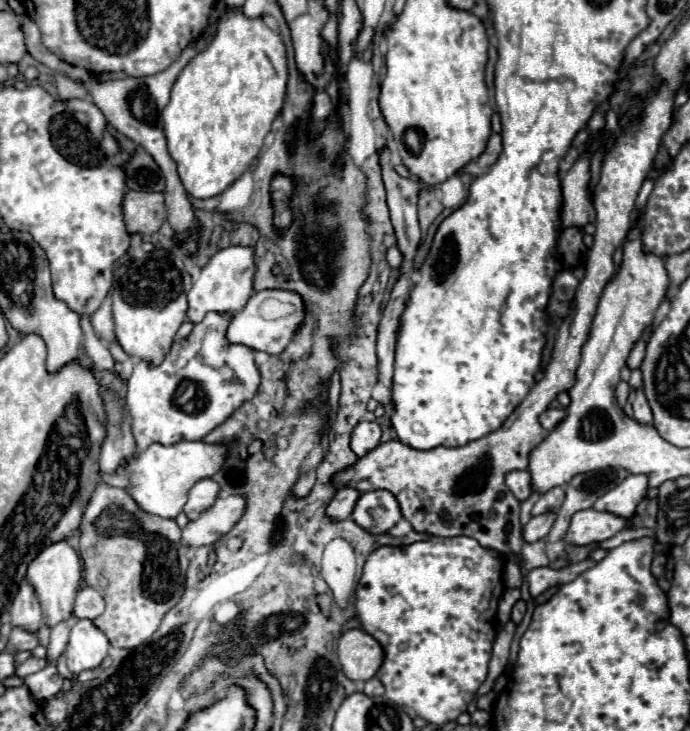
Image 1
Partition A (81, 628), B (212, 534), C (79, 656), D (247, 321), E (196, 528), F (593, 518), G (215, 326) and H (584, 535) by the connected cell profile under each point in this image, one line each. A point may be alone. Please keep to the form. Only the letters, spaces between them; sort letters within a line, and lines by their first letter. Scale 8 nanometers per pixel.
A C
B E
D
F H
G

